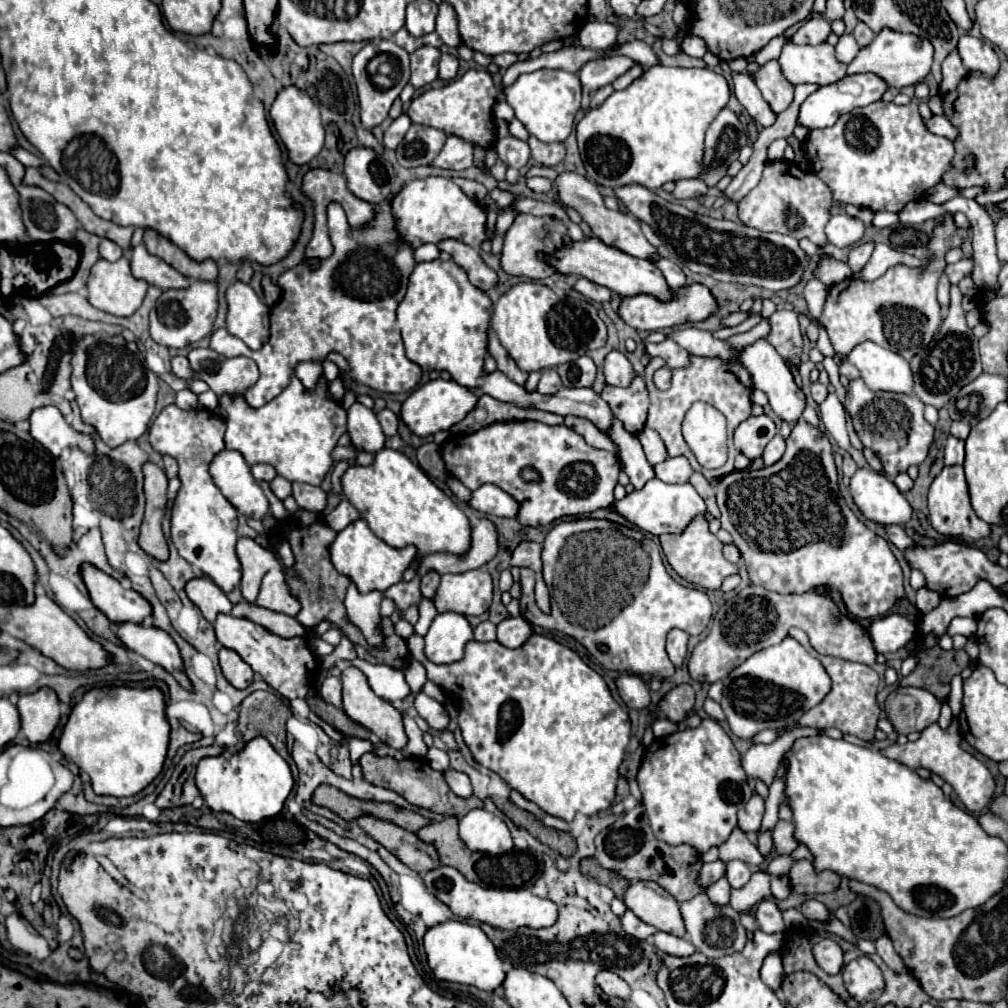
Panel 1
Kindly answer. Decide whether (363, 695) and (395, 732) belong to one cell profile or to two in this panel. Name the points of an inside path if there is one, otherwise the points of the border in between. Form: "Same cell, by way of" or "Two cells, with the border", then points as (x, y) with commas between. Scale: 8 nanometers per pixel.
Same cell, by way of (376, 718)

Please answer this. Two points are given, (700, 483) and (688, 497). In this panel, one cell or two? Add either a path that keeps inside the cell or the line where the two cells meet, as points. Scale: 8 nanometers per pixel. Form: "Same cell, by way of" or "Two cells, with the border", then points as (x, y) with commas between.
Two cells, with the border (689, 482), (697, 490), (697, 493), (699, 493), (699, 495), (705, 500), (708, 511), (708, 517)

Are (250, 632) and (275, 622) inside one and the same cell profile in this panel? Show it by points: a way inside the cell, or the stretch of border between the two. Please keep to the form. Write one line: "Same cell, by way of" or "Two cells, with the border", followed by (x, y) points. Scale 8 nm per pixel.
Two cells, with the border (231, 614), (233, 617), (249, 619), (249, 621), (253, 621), (257, 625), (262, 625), (271, 633), (279, 635), (279, 637), (291, 638), (307, 635)

